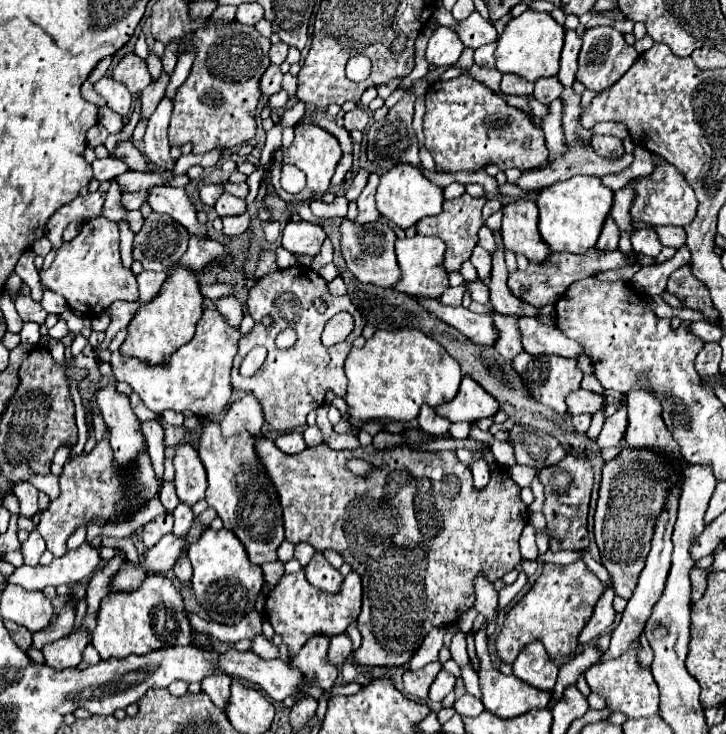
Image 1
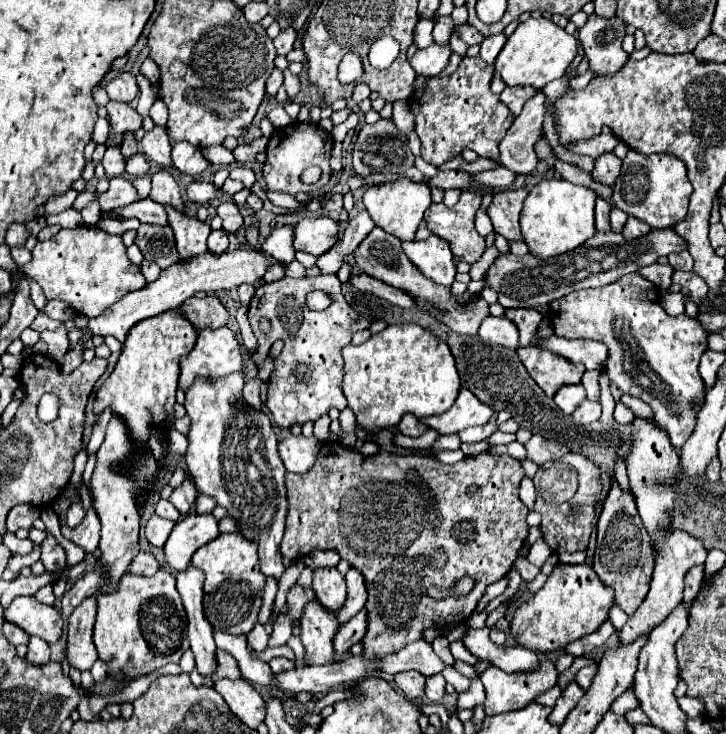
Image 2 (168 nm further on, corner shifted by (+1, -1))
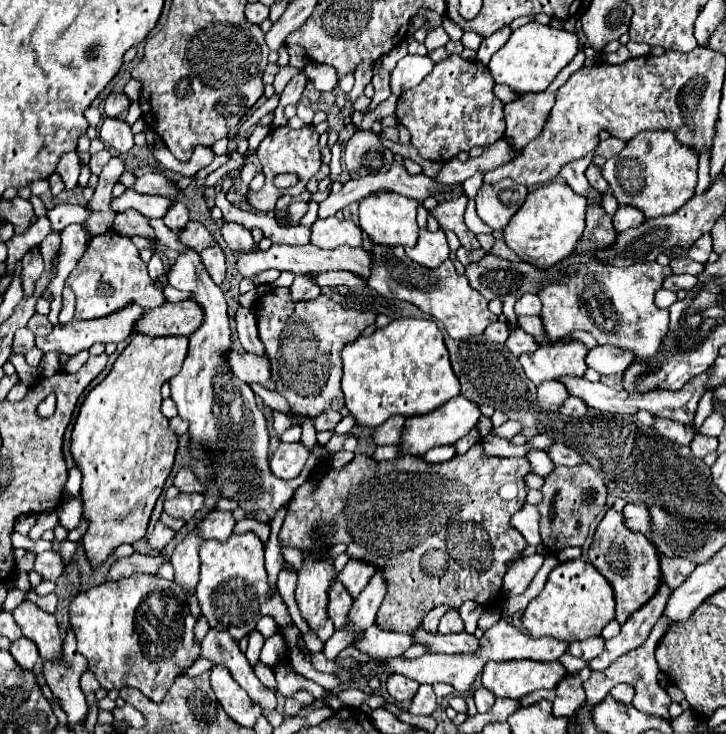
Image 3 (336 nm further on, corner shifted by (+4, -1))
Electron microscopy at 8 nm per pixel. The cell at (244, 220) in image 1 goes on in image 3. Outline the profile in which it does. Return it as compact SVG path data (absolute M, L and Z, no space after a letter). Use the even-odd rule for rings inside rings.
M215 245L215 247L209 247L209 249L201 251L201 261L203 261L209 277L217 285L221 285L223 279L225 279L225 255L223 255L221 247Z

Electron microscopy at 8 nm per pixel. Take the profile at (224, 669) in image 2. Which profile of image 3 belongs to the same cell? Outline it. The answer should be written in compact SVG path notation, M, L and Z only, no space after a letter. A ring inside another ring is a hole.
M209 629L205 639L201 641L201 657L211 659L213 665L225 665L231 671L233 679L261 707L267 707L267 709L275 709L277 707L275 693L271 689L267 689L257 679L253 667L249 665L249 661L241 653L237 641L233 641L233 637L229 637L229 633L217 631L217 629Z

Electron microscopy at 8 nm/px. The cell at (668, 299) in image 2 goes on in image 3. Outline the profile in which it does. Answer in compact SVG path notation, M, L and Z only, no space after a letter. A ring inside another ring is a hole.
M659 289L659 293L655 295L655 305L659 309L669 309L675 301L677 301L677 295L673 291L667 291L667 289Z

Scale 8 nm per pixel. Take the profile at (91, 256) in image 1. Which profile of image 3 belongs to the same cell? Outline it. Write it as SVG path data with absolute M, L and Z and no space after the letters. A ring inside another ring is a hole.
M115 231L97 235L89 241L85 255L79 259L77 267L71 271L67 285L75 291L75 319L99 319L107 317L131 303L137 303L145 309L163 305L167 299L163 289L147 275L147 265L139 257L139 249L129 237L123 237Z

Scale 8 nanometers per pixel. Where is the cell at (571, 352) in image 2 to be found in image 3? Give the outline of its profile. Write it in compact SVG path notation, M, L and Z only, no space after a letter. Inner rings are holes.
M599 345L587 355L587 365L601 375L623 373L631 361L633 353L629 353L627 349L617 349L613 345Z

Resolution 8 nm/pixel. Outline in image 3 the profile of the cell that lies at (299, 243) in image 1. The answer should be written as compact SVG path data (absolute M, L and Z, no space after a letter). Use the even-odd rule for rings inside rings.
M337 217L317 219L311 225L311 229L313 229L311 243L321 249L335 249L339 245L361 247L363 243L363 233L359 225L355 225L349 219L337 219Z

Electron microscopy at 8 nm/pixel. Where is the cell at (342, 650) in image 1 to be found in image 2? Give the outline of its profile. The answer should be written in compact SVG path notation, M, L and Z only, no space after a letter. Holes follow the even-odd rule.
M360 611L356 617L352 617L348 623L340 625L336 637L334 637L334 651L336 655L346 655L348 649L358 643L366 633L366 611Z

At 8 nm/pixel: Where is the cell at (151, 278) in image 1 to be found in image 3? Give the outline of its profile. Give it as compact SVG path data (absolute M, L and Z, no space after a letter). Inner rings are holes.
M153 253L151 261L147 263L147 269L149 269L149 277L151 277L151 279L157 279L157 277L169 273L169 269L165 269L165 265L163 265L161 257L157 257L157 253Z

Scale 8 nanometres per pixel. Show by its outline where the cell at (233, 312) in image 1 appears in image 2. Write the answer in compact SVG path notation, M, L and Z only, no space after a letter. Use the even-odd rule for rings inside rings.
M206 295L204 299L190 297L180 309L196 329L224 327L230 317L230 311L222 305L222 301L216 295Z

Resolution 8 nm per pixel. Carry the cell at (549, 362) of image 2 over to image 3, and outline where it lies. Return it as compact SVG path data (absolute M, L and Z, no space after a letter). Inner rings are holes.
M565 341L549 347L541 347L535 353L525 353L519 357L525 375L535 383L541 385L547 379L557 379L563 375L581 377L587 369L585 353L589 349L577 341Z

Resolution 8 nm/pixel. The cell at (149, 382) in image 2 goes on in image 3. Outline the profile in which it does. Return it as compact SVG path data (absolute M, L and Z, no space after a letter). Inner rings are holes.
M135 333L131 343L113 363L109 375L97 387L93 387L81 403L75 427L71 431L71 455L83 475L81 499L87 531L81 537L81 545L91 567L99 567L103 561L107 561L107 557L113 555L119 545L133 545L145 537L149 517L171 473L177 449L177 435L169 427L169 419L161 413L161 385L181 371L187 343L187 337L149 337Z

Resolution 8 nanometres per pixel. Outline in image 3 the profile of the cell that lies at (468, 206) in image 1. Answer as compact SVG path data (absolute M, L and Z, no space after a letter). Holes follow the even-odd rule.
M459 195L451 201L439 203L433 211L429 211L441 225L441 229L451 229L459 237L461 245L465 249L479 249L479 241L475 239L475 233L471 233L463 221L463 213L467 209L467 197Z

